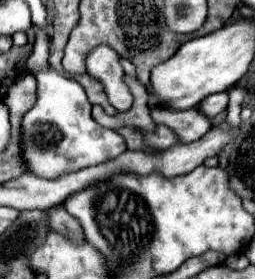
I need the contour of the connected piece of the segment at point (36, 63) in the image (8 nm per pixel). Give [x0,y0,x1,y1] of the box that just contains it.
[26,25,48,73]

